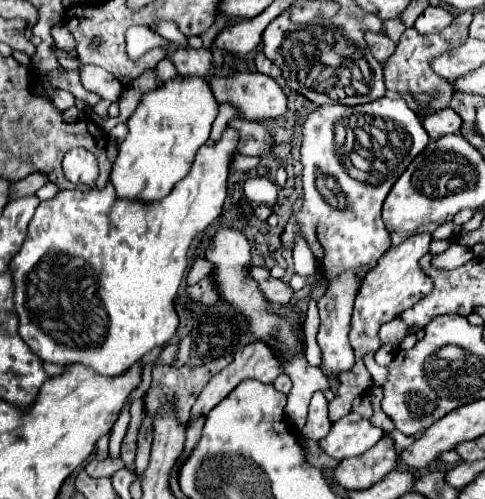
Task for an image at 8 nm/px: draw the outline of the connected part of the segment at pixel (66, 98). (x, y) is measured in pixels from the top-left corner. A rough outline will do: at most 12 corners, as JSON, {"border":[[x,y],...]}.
{"border":[[56,89],[53,104],[70,108],[75,97],[68,91]]}

